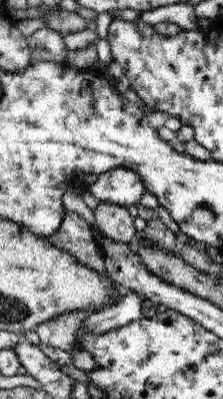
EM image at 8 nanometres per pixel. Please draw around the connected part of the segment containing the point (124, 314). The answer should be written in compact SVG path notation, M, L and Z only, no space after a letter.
M127 290L123 298L112 307L88 314L82 321L84 330L104 334L107 331L128 325L142 317L142 295L134 290Z

